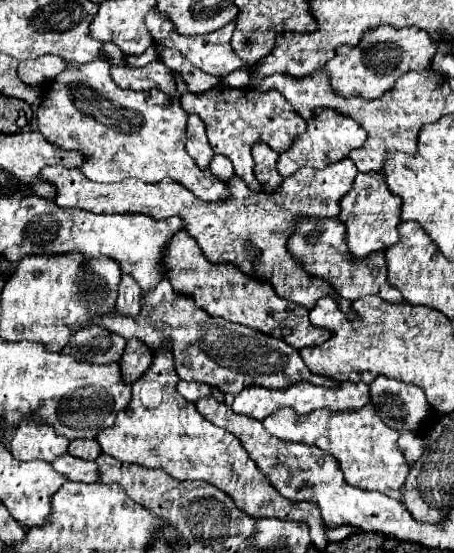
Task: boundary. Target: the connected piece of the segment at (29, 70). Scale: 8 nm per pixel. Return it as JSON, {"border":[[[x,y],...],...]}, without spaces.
{"border":[[[44,55],[38,57],[36,61],[22,61],[18,65],[18,77],[28,85],[36,85],[36,83],[48,83],[66,70],[67,65],[62,58]]]}

